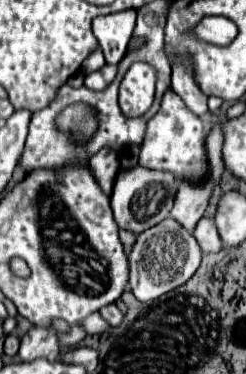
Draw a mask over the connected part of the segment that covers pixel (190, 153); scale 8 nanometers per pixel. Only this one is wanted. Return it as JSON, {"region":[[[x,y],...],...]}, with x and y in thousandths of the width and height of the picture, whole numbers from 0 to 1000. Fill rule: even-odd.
{"region":[[[683,233],[675,254],[659,259],[659,281],[642,302],[593,329],[593,361],[569,404],[569,441],[610,452],[699,457],[732,484],[740,479],[813,484],[837,473],[829,366],[837,356],[821,324],[756,286],[756,275],[699,243],[699,233]]]}

